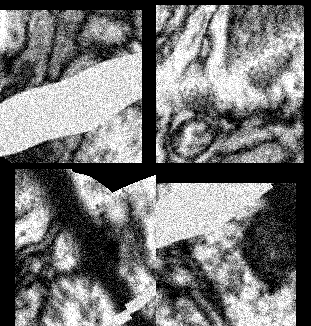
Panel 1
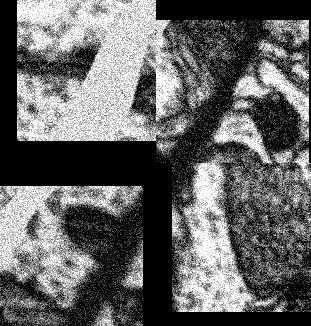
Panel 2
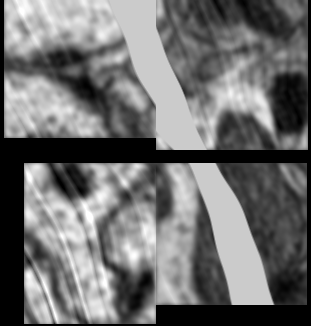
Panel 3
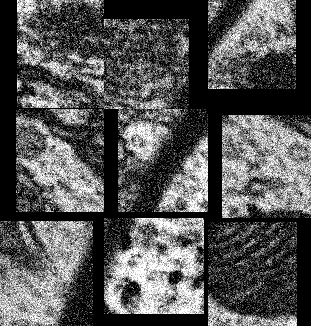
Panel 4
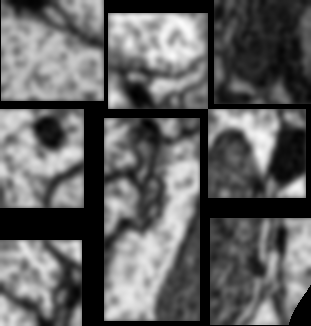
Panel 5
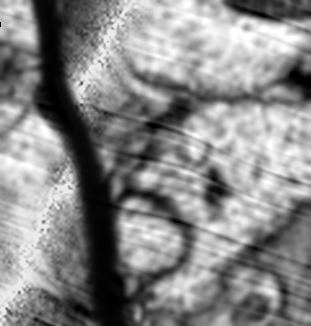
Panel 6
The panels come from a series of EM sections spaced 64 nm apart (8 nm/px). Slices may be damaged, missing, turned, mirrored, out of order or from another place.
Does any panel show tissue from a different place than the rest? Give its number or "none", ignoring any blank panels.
4

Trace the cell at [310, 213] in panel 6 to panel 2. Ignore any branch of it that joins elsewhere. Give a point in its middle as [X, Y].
[39, 324]

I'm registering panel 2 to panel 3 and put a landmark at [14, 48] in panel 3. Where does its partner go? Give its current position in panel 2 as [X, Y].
[46, 52]

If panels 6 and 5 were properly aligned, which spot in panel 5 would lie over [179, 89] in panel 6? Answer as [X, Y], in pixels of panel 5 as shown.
[147, 74]

